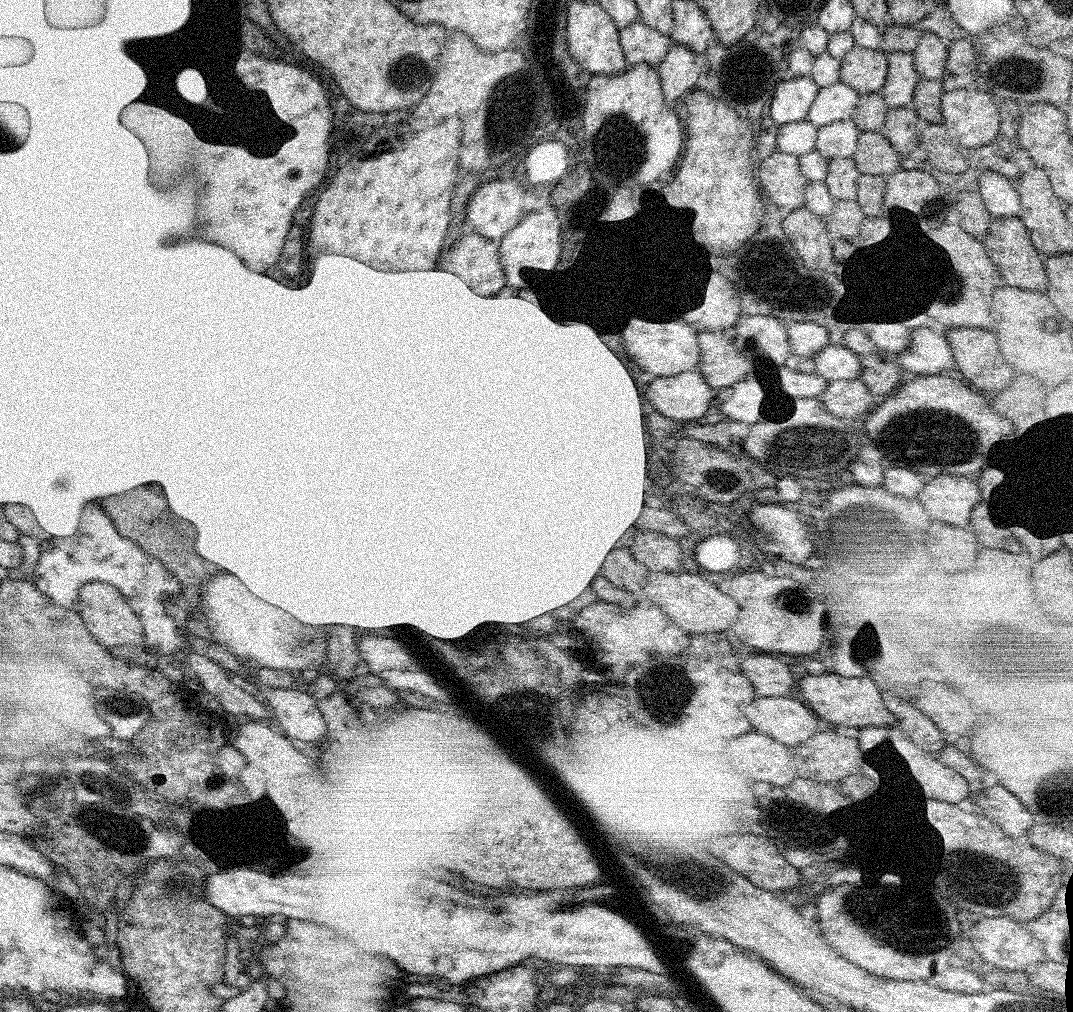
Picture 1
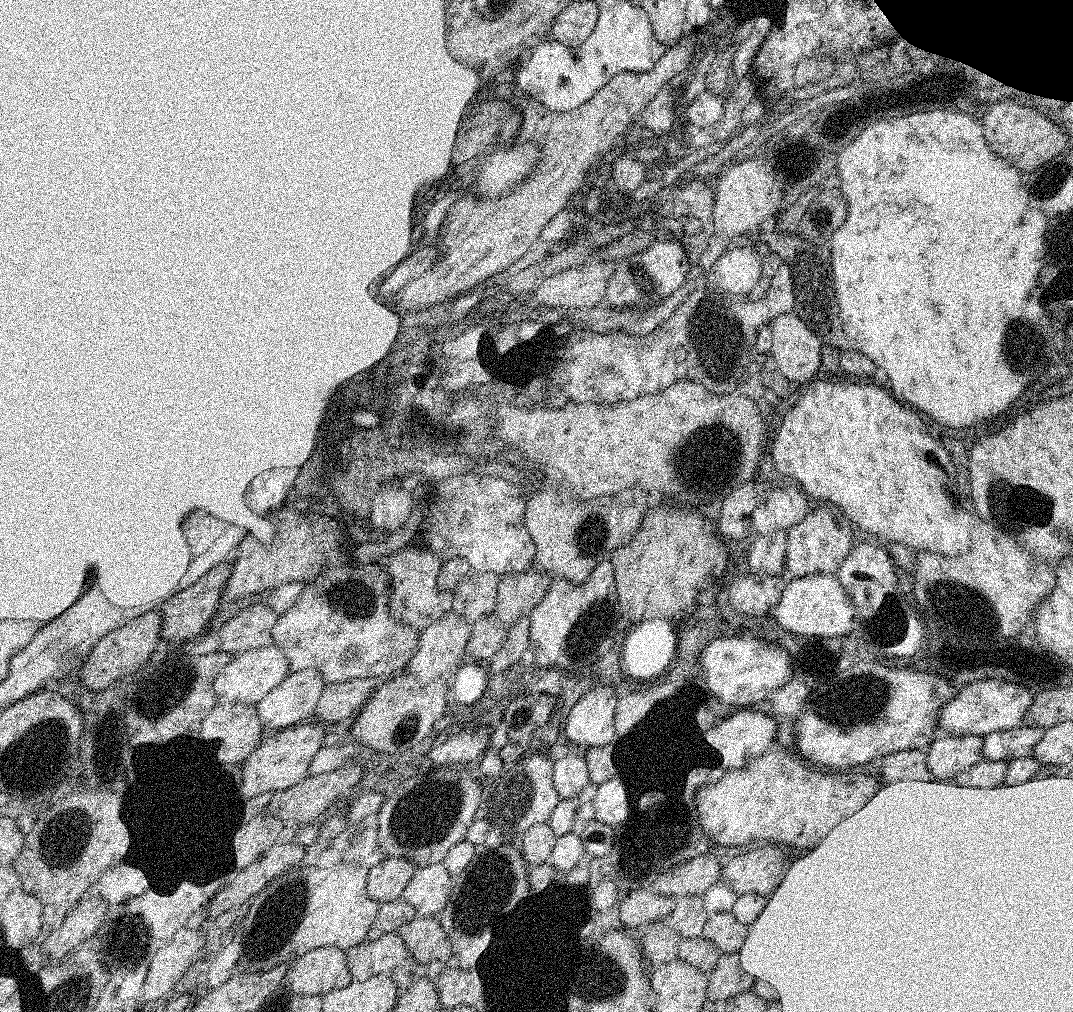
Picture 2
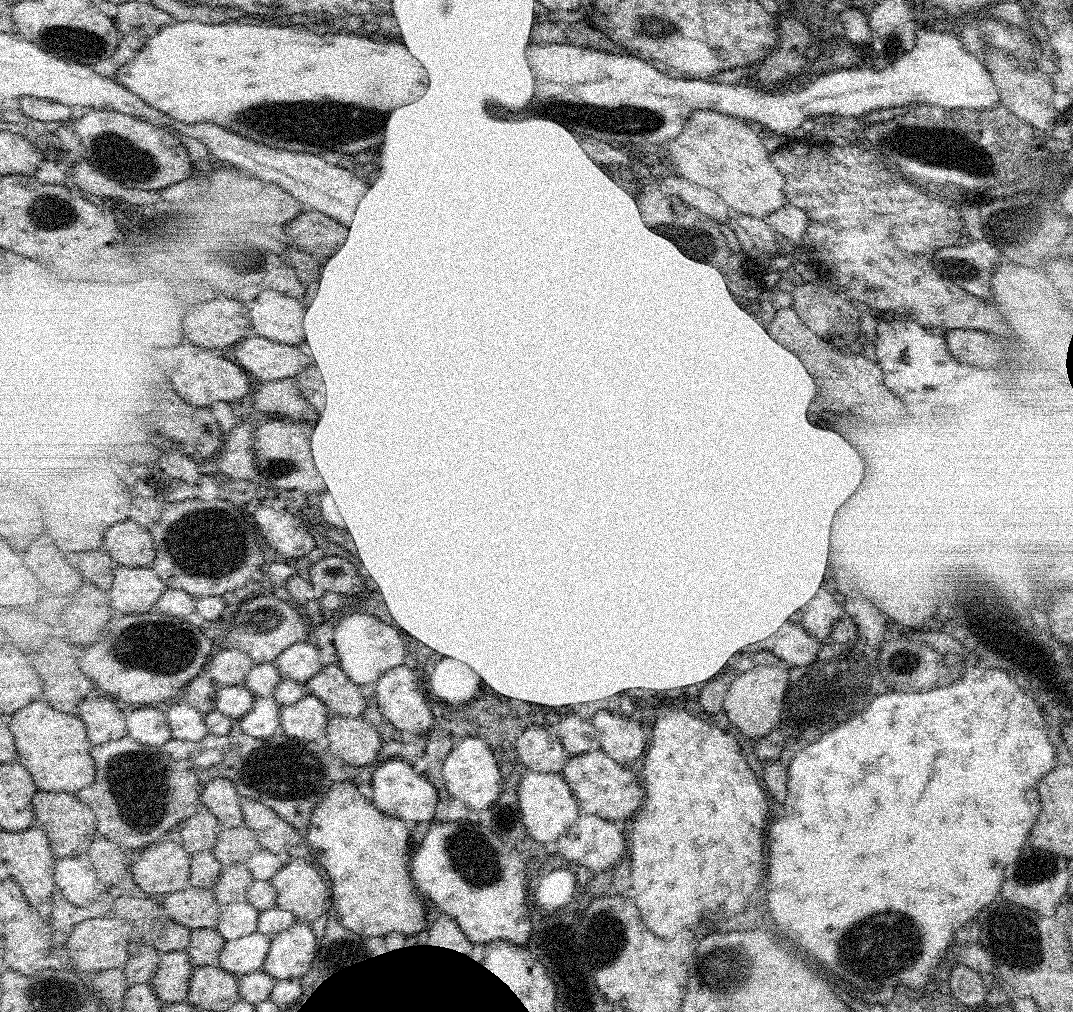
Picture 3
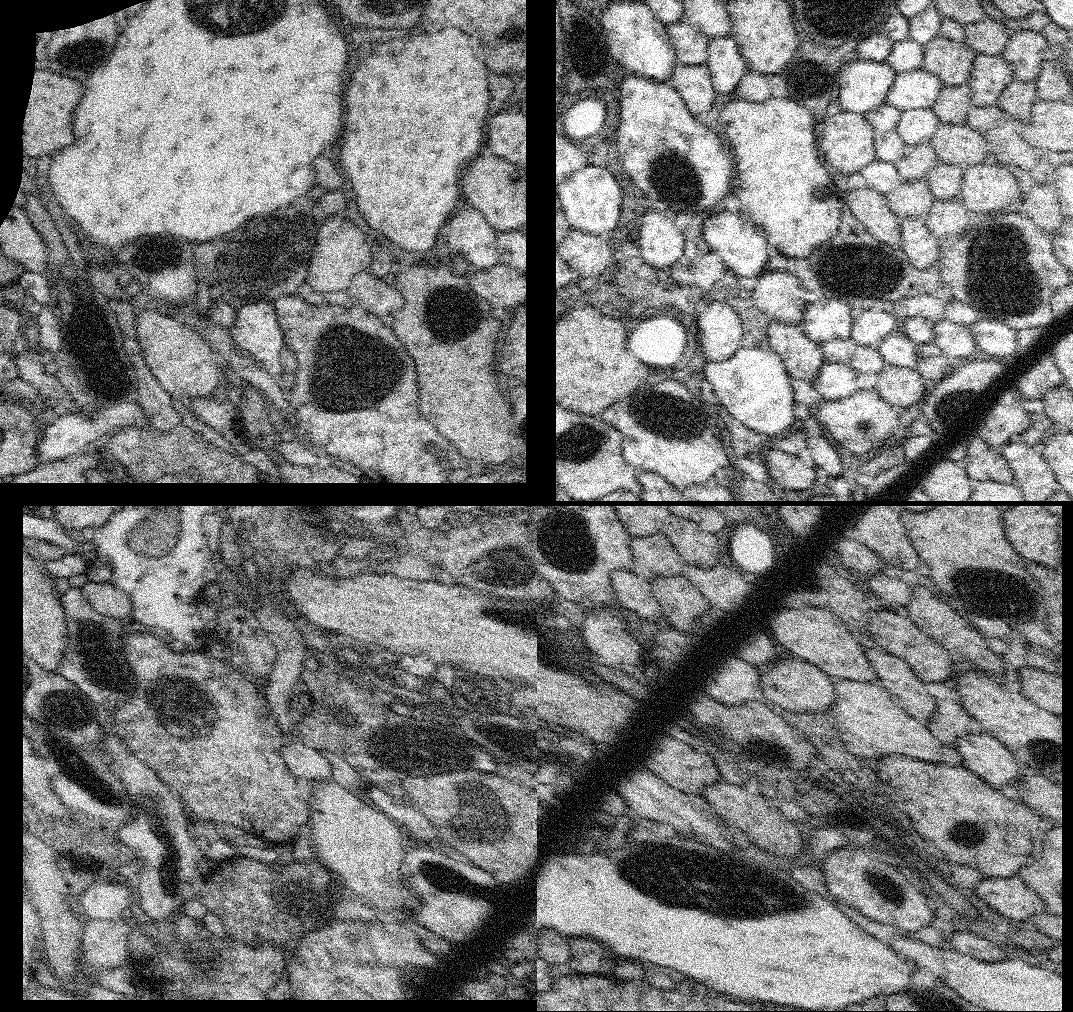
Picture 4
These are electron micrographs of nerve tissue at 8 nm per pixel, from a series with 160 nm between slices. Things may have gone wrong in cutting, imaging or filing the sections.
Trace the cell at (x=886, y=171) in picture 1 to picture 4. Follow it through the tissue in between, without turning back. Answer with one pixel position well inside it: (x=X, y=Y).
(x=956, y=143)

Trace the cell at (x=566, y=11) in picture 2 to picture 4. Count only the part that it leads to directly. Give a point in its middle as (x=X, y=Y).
(x=105, y=599)

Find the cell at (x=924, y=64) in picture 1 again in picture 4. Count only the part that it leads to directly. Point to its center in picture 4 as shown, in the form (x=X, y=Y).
(x=1025, y=50)

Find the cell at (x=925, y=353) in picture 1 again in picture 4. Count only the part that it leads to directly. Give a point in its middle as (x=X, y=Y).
(x=992, y=337)

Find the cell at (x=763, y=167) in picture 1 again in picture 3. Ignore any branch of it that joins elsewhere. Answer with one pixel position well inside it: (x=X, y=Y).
(x=299, y=888)

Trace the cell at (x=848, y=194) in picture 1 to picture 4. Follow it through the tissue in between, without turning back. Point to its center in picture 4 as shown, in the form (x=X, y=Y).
(x=915, y=162)

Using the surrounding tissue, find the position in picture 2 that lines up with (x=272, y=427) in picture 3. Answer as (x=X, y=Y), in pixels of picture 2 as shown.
(x=369, y=723)

